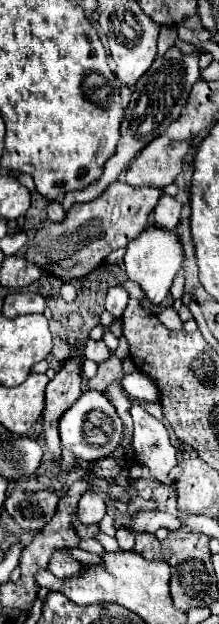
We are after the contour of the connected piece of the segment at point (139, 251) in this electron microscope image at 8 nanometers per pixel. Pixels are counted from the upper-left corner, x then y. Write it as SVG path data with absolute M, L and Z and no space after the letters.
M146 228L138 238L134 238L126 246L124 266L126 266L128 278L134 280L142 288L146 298L152 304L160 304L168 296L172 280L182 266L182 246L176 240L174 232L166 232L160 228Z

